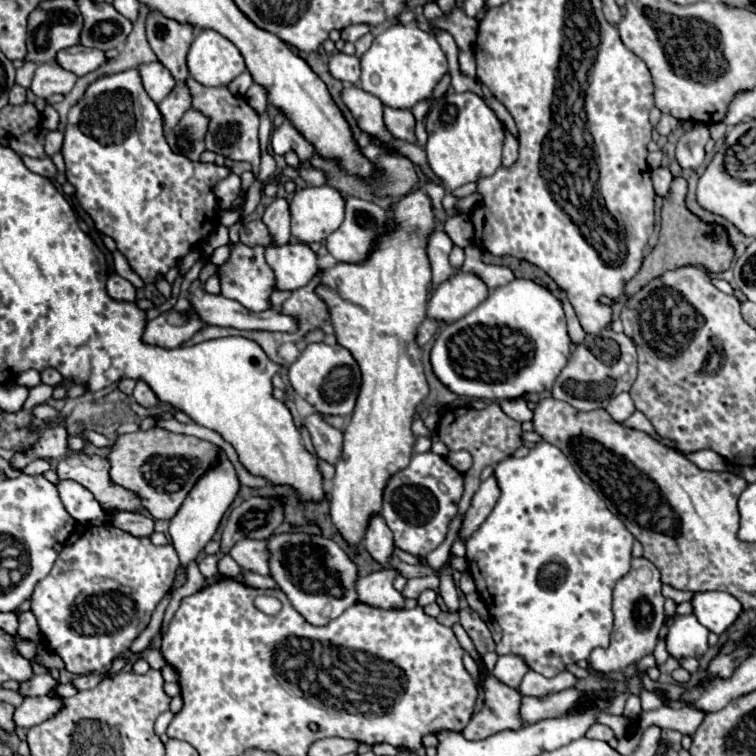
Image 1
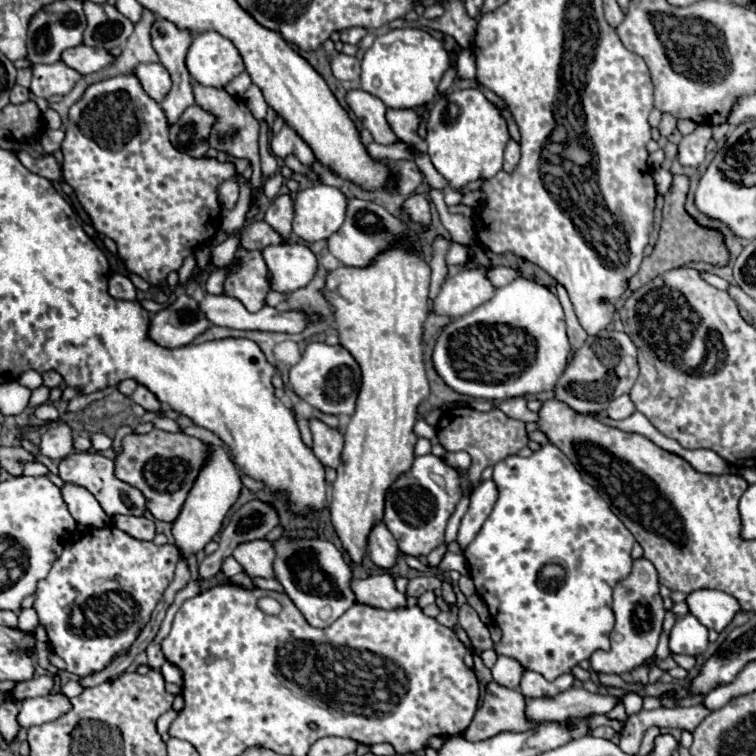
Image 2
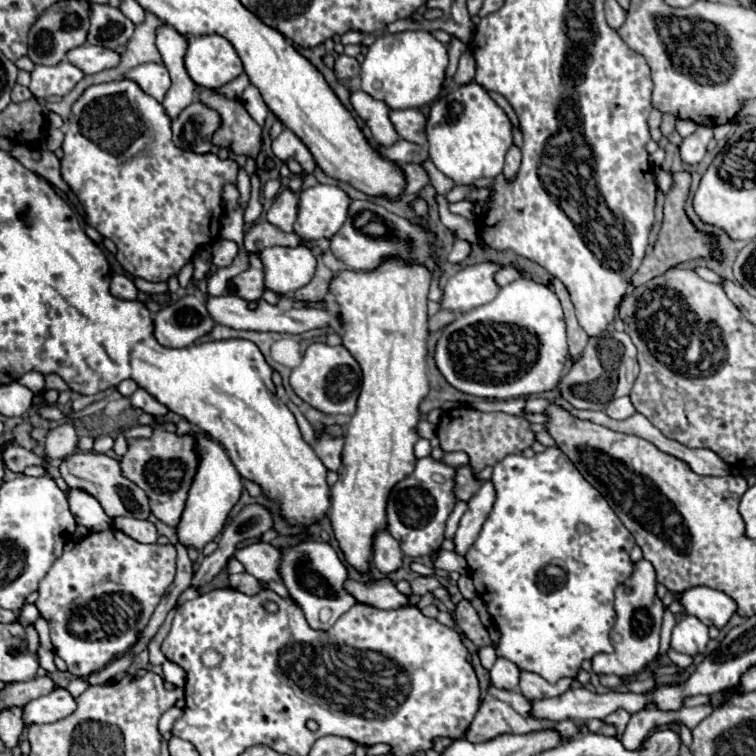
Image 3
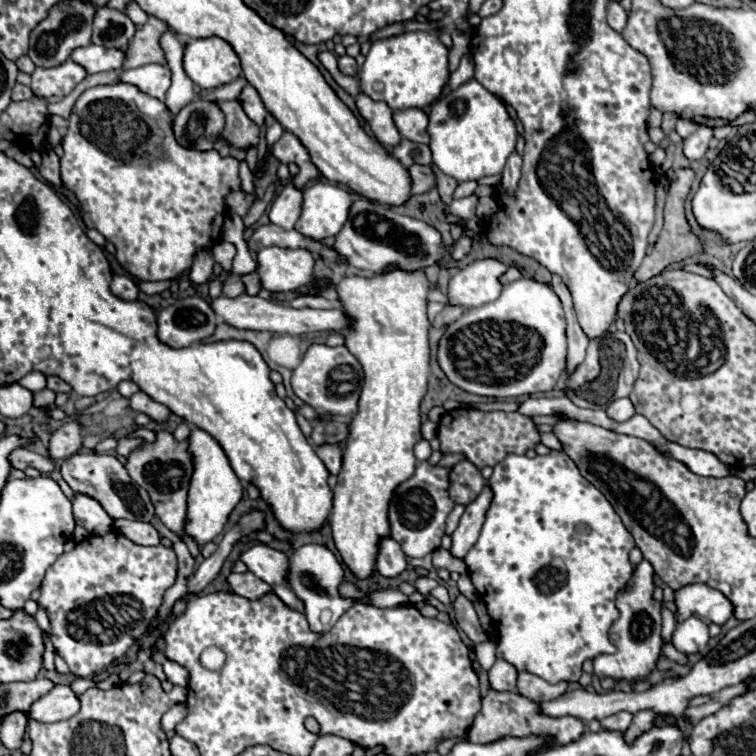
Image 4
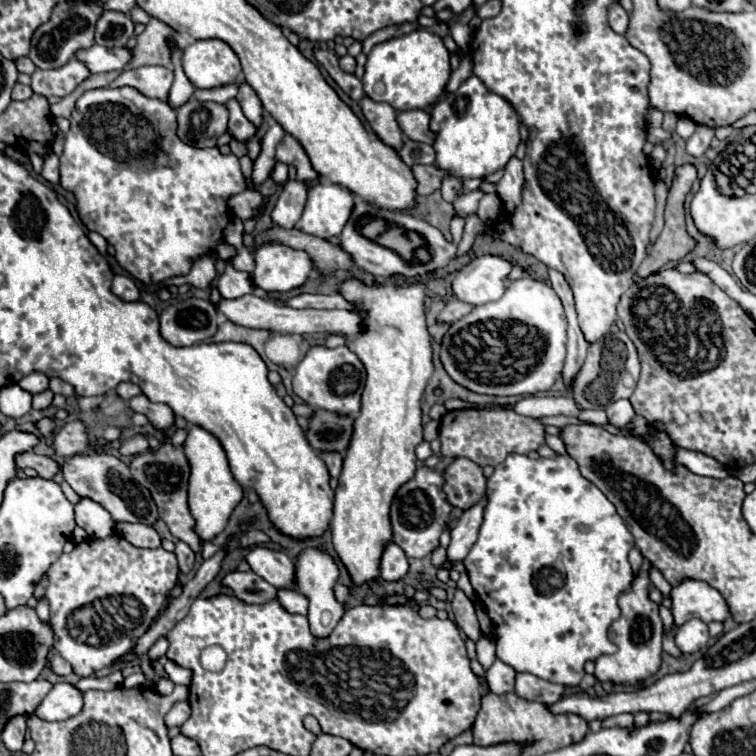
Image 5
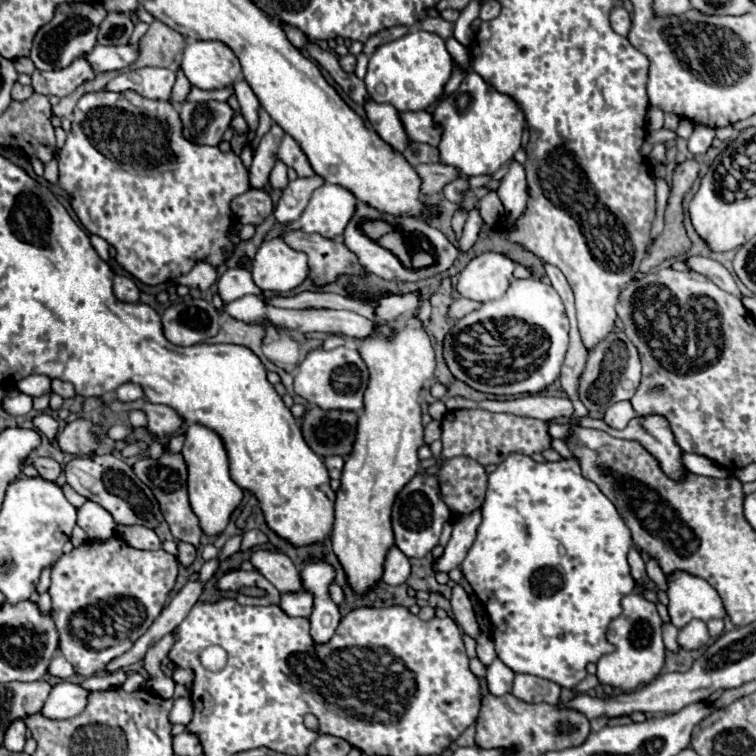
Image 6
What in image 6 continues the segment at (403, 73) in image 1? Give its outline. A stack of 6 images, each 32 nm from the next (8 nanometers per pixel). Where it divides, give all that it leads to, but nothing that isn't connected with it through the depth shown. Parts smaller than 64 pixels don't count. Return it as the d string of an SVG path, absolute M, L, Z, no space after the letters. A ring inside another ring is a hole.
M414 28L406 36L382 44L372 52L364 84L374 102L388 102L398 112L428 110L442 96L452 70L452 56L448 54L444 40L438 34Z

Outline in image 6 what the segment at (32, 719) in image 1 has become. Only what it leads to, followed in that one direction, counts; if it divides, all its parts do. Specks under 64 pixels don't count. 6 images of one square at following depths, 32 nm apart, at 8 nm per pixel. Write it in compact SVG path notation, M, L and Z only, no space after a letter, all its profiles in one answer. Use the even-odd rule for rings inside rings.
M60 682L48 694L40 714L50 720L66 720L78 716L86 708L88 690L72 682Z

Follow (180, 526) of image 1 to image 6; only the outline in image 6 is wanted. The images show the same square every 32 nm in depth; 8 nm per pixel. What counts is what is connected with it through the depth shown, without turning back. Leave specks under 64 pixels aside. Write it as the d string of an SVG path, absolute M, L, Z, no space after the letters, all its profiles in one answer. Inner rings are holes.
M190 424L186 428L182 456L188 464L190 508L200 522L200 530L204 532L204 536L220 534L226 528L230 514L236 510L236 506L242 500L242 488L230 478L226 448L224 448L220 436L216 436L216 432L212 432L210 428L204 428L202 424Z

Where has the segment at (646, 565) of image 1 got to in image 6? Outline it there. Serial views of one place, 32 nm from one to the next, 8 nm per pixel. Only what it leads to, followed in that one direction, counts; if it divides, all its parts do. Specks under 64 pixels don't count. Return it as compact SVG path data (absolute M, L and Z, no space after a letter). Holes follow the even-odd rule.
M632 592L622 598L622 614L610 622L608 640L616 646L616 652L602 656L596 662L596 676L602 684L610 684L614 688L622 688L624 692L638 688L640 684L648 684L656 678L660 668L664 666L664 644L662 644L662 620L658 616L656 604L648 602L642 592Z

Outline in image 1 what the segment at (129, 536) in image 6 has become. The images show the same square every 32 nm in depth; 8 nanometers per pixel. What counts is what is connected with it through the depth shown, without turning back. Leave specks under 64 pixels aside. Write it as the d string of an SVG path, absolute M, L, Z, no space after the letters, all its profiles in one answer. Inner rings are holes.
M118 512L112 520L112 524L132 536L148 538L154 532L154 520L144 516L142 512Z

